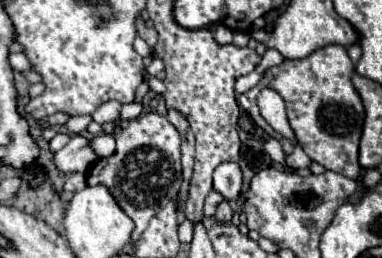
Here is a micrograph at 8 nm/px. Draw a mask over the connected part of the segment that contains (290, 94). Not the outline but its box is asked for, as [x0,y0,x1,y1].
[239,45,365,179]

